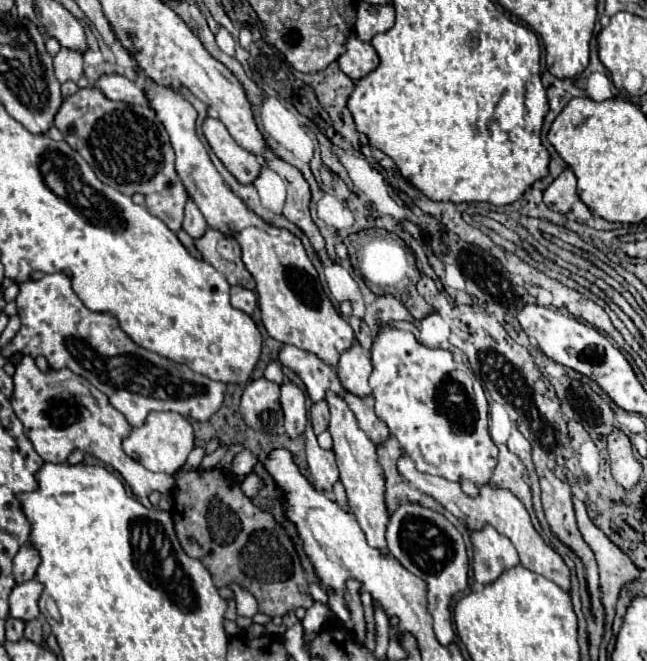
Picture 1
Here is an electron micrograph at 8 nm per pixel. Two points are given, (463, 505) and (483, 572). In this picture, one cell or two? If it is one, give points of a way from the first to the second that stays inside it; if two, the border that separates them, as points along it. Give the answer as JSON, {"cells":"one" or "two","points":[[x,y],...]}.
{"cells":"two","points":[[470,531],[480,529],[484,524],[492,525],[500,534],[510,538],[518,551],[521,565]]}

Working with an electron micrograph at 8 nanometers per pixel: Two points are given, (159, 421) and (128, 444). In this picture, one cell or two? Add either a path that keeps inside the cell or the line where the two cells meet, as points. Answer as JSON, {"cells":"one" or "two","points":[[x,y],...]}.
{"cells":"one","points":[[146,442]]}

